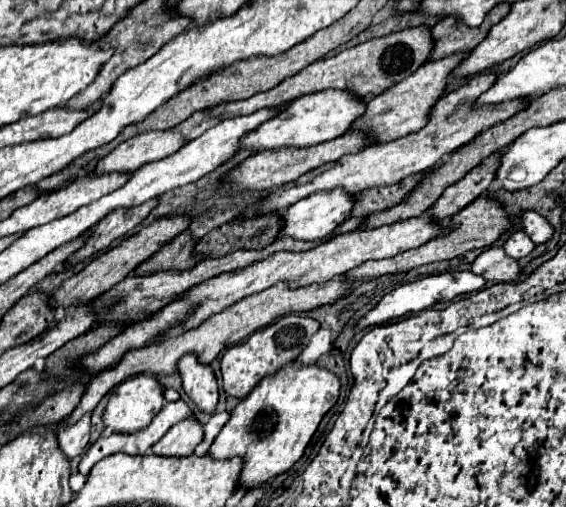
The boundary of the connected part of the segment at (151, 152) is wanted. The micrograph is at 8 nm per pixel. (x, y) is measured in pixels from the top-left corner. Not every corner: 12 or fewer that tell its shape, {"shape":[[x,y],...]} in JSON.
{"shape":[[152,130],[122,142],[94,174],[134,172],[178,152],[186,138]]}

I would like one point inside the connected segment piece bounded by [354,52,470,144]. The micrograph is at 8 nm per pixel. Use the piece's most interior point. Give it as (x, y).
(404, 108)

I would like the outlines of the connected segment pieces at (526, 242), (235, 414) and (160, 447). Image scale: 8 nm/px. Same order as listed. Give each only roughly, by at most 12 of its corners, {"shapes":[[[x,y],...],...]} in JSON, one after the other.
{"shapes":[[[522,230],[512,232],[506,254],[516,260],[528,256],[536,244]],[[298,360],[238,402],[208,454],[254,488],[300,460],[340,378]],[[194,418],[174,424],[154,446],[158,456],[190,456],[202,442]]]}

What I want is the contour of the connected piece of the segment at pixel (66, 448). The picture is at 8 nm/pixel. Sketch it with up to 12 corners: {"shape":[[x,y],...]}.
{"shape":[[90,414],[76,424],[58,424],[62,452],[70,460],[82,454],[90,438]]}

